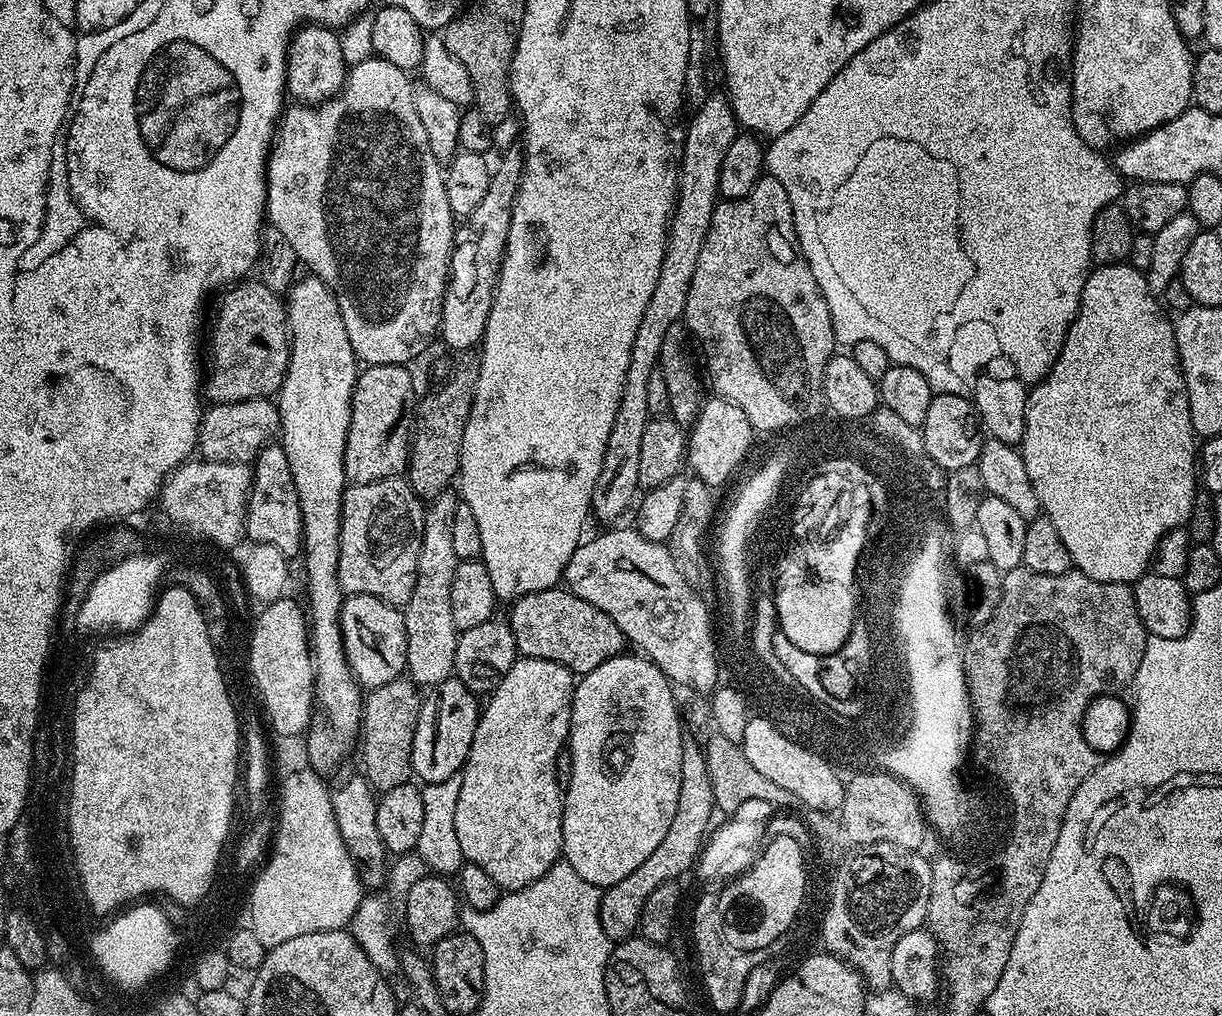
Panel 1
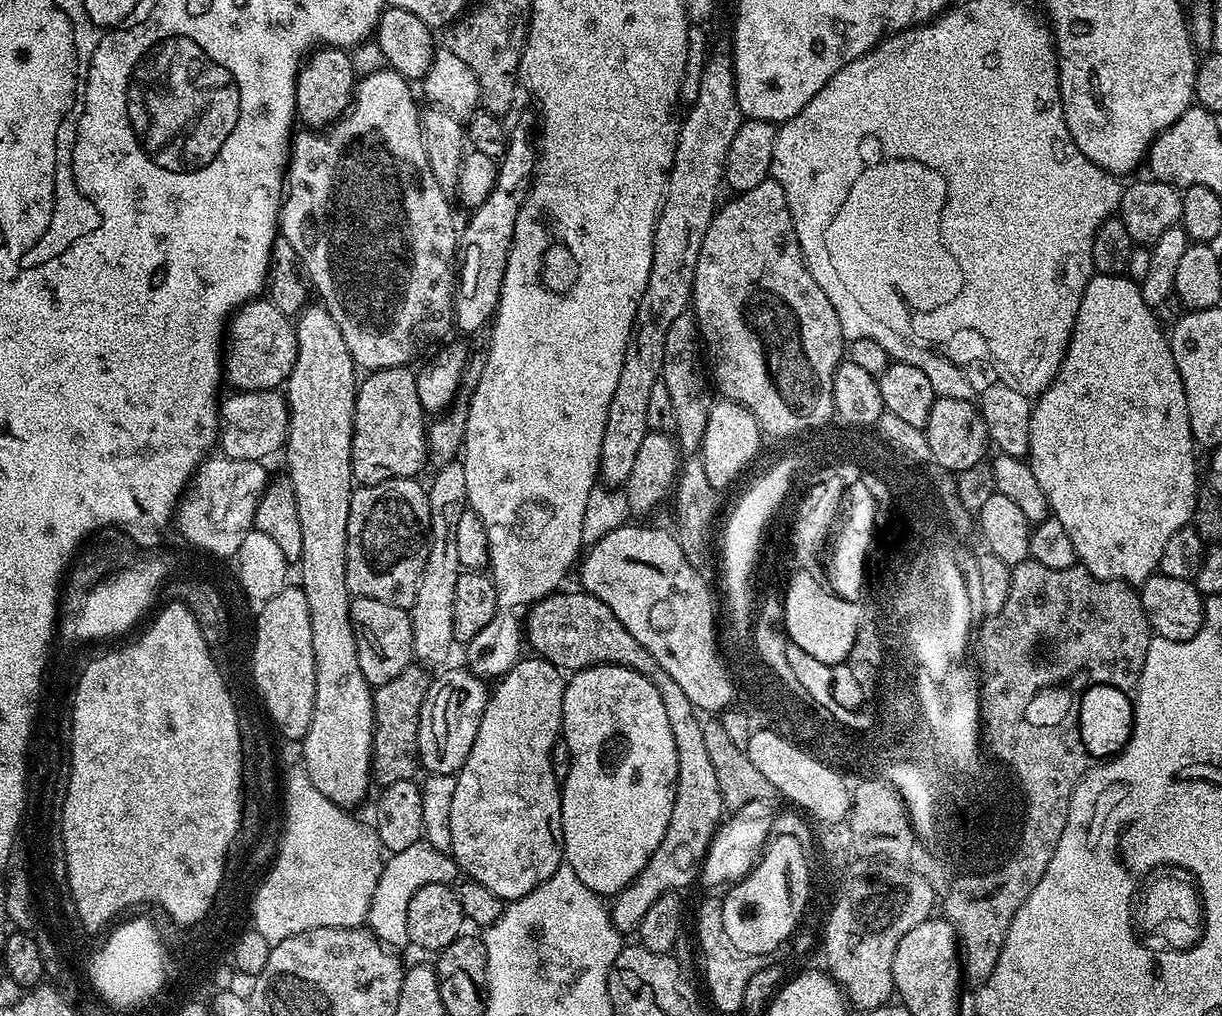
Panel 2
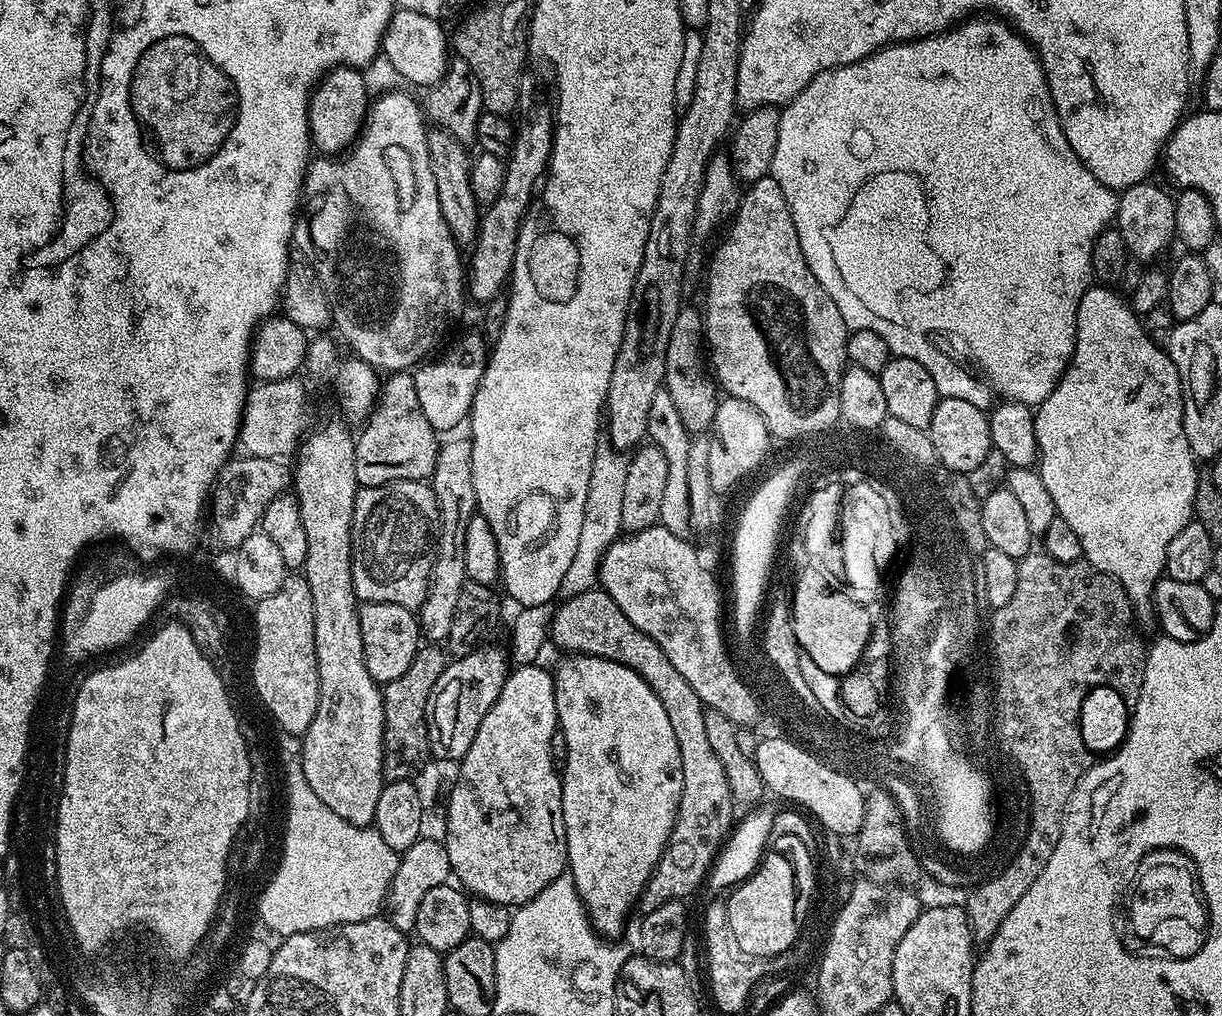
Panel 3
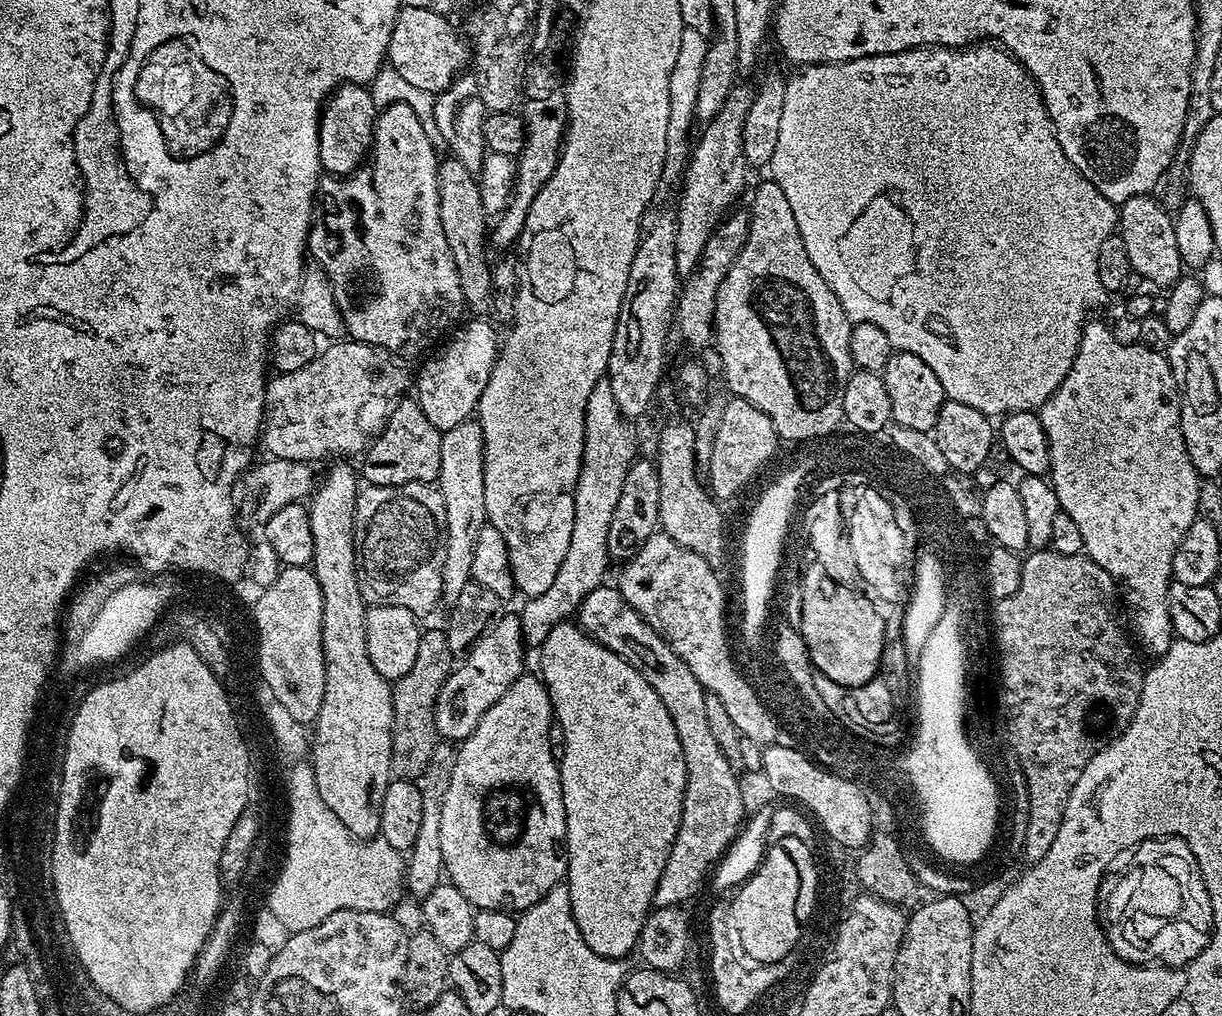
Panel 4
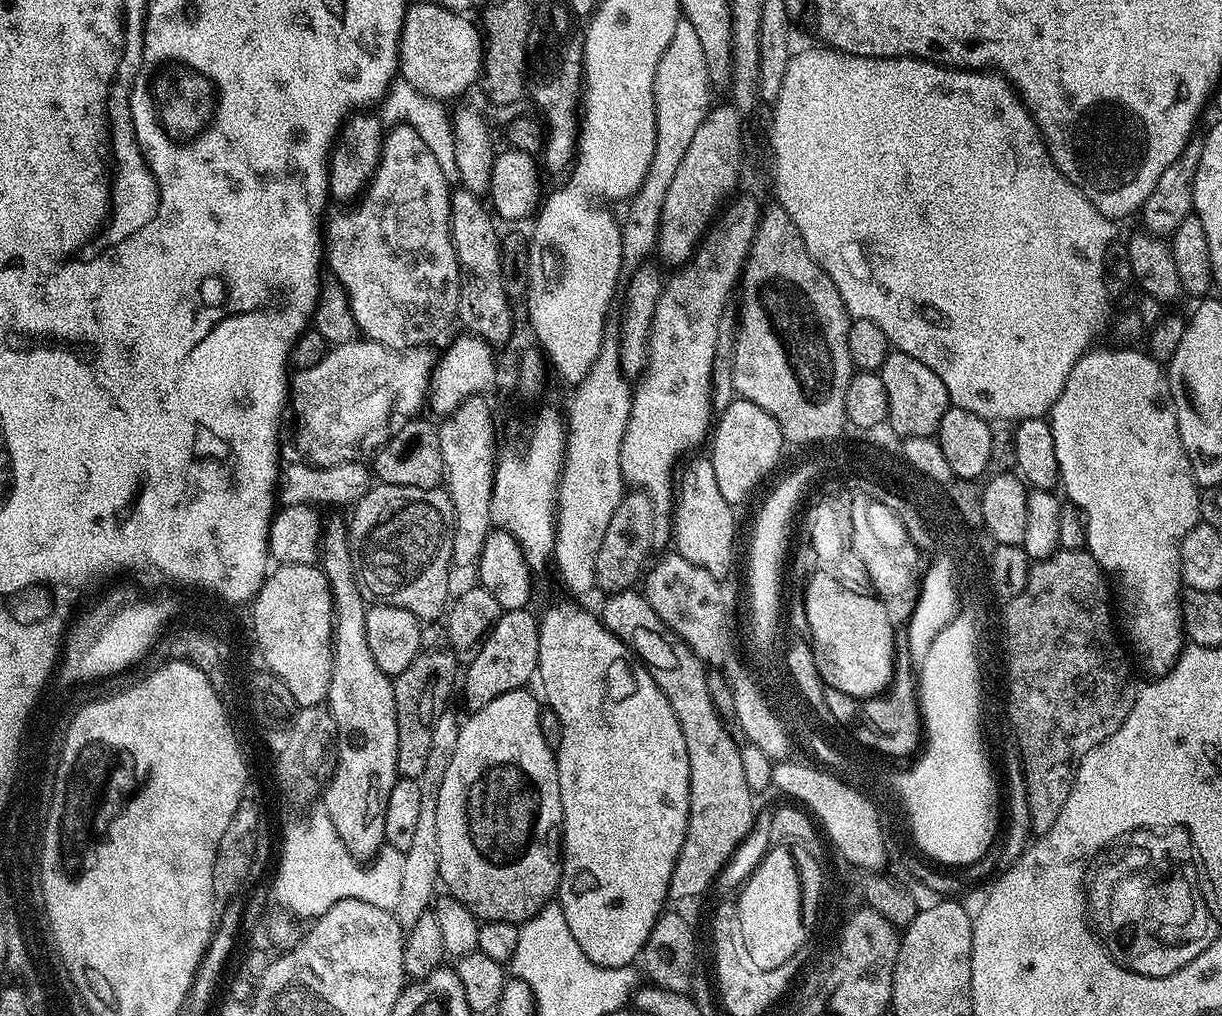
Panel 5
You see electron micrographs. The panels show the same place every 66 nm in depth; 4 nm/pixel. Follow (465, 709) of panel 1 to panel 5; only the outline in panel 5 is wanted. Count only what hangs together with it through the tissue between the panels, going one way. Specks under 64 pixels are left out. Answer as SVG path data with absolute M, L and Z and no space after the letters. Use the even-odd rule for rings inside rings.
M519 608L518 610L510 610L509 612L501 611L498 622L492 627L484 645L478 650L478 654L466 666L465 674L462 676L462 684L464 680L464 700L469 704L469 709L475 710L486 706L490 702L494 702L494 698L498 698L502 694L506 694L515 688L522 688L531 685L534 677L537 675L536 667L538 666L538 634L540 633L540 621L537 613L532 613L528 608Z

